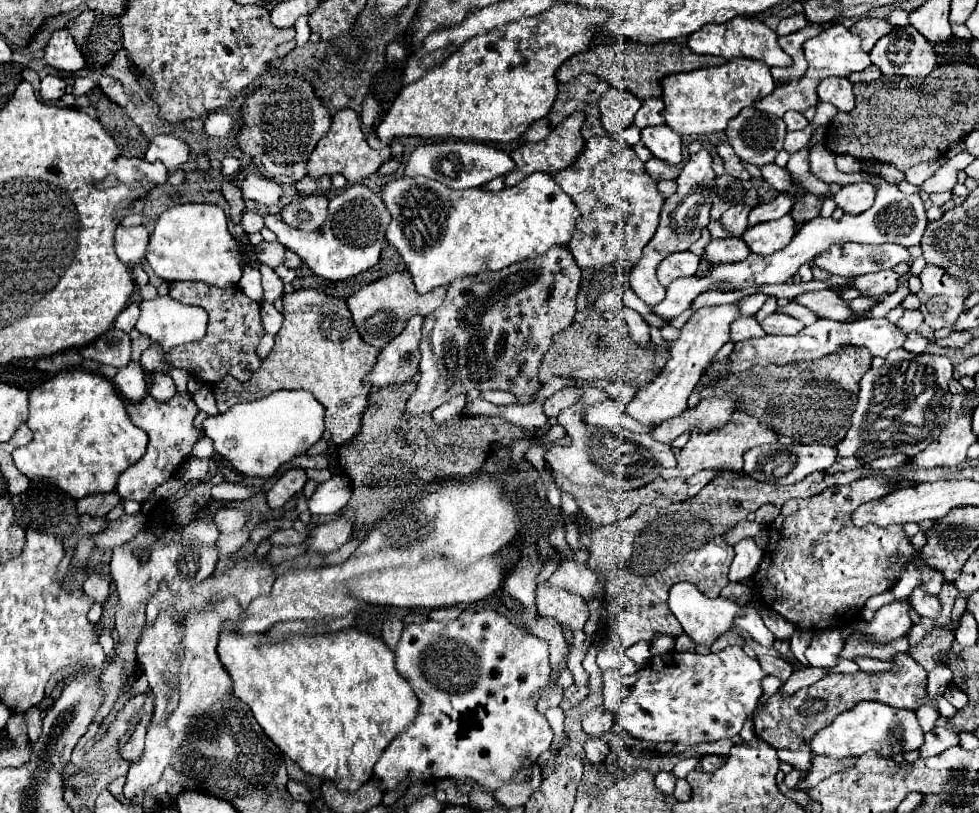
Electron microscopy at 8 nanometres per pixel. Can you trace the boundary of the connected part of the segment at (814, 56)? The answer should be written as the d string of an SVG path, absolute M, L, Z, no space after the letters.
M839 23L831 25L821 35L805 41L803 51L805 51L805 57L809 61L809 67L802 76L803 83L809 85L811 89L817 89L817 86L825 77L831 77L831 75L835 75L835 77L847 77L847 75L851 75L855 71L867 69L871 65L871 59L869 59L869 55L865 51L861 51L859 45L861 45L861 39L857 35L849 33L849 29L845 29Z

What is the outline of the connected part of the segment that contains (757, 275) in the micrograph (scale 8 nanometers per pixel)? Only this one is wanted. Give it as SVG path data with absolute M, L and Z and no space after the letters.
M872 178L870 183L875 186L876 199L873 207L867 209L865 213L843 215L839 221L835 221L833 217L811 219L809 223L799 227L799 231L795 233L795 237L791 239L791 243L785 249L781 249L769 257L761 257L761 255L751 253L747 259L743 259L739 263L711 267L709 273L701 279L697 279L697 277L677 279L667 287L667 297L659 305L653 307L653 313L661 315L665 319L675 319L693 303L693 299L699 293L713 289L717 283L725 283L731 289L747 289L747 287L763 285L763 283L785 283L797 273L797 269L803 263L811 263L813 255L819 255L821 251L825 251L825 247L831 247L833 243L857 241L857 243L897 243L903 247L919 245L919 241L923 237L923 229L927 225L925 203L921 201L921 197L907 195L897 185L883 183L879 179Z

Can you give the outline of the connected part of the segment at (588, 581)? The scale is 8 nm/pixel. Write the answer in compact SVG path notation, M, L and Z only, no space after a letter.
M565 559L559 569L549 577L549 585L567 589L569 593L575 593L583 599L591 599L591 591L595 587L597 575L583 563L577 563L573 559Z

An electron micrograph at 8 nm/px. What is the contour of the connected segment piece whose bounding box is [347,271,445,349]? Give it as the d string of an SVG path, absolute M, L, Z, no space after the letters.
M401 271L401 273L391 273L391 275L385 275L365 287L361 287L357 293L353 293L349 299L347 299L347 307L353 315L353 321L355 321L355 327L361 335L361 339L377 349L383 349L391 339L395 339L405 323L413 317L413 315L429 315L431 311L435 311L445 299L445 287L437 287L425 295L419 295L415 291L415 285L413 285L413 279L407 271Z

